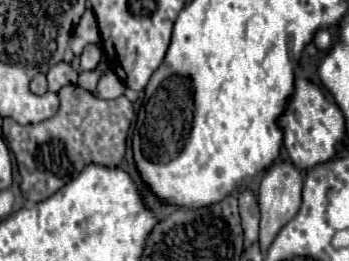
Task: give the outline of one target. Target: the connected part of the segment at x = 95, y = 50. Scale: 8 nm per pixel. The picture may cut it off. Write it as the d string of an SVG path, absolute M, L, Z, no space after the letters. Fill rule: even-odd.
M87 44L81 54L81 70L85 70L85 72L95 70L101 64L101 58L103 58L103 54L101 54L99 44Z

